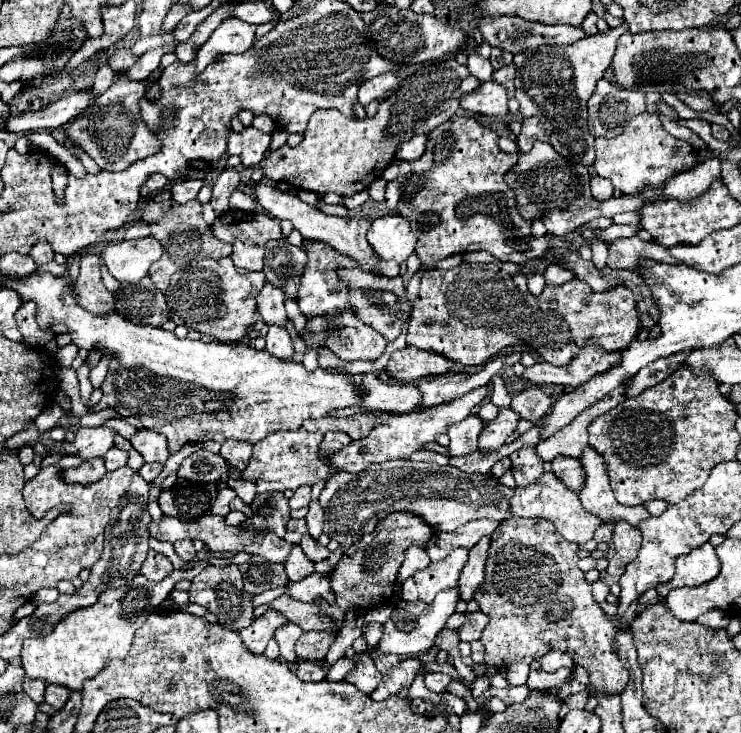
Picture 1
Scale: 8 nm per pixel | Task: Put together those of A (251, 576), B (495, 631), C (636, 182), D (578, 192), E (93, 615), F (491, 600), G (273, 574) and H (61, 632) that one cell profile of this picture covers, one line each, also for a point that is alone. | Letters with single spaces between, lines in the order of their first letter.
A G
B F
C
D
E H

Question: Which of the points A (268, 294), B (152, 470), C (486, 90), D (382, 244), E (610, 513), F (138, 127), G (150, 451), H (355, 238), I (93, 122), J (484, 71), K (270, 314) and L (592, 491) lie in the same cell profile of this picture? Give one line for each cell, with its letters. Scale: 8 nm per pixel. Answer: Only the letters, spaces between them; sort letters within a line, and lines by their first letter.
A K
B
C
D
E L
F I
G
H
J

